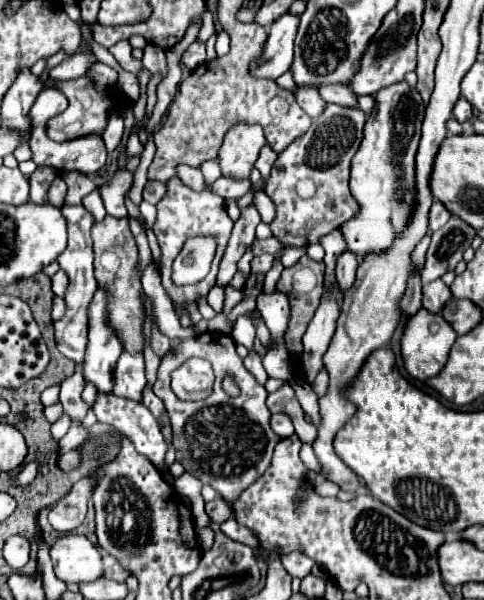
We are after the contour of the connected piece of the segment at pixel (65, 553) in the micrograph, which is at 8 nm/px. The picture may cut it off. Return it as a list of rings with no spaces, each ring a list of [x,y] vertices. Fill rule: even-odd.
[[[64,535],[50,547],[56,577],[64,583],[90,583],[104,577],[98,549],[84,535]]]

